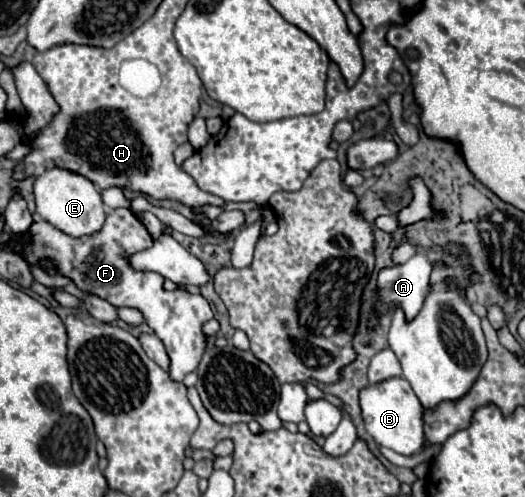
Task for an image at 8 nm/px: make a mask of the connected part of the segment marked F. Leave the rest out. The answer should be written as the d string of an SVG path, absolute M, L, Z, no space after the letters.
M115 208L109 212L105 226L85 238L71 238L47 222L35 222L31 226L31 240L23 244L25 260L37 264L39 258L51 258L59 274L69 276L83 292L101 296L113 306L139 308L147 324L155 330L157 338L165 344L169 356L169 378L181 382L185 374L193 372L205 352L207 336L201 332L201 324L213 318L209 302L201 294L189 294L185 290L163 290L163 276L155 272L135 272L129 266L129 254L145 250L153 244L145 226L127 208Z

